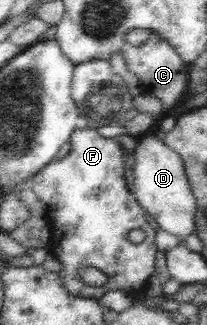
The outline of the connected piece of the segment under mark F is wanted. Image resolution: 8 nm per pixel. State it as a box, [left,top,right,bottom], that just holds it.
[31,128,158,299]

